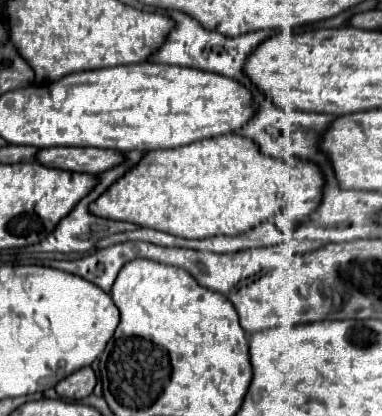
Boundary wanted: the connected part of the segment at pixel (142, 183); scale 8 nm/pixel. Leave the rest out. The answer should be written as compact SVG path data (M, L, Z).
M227 134L225 138L213 138L213 142L195 142L193 146L183 146L181 150L155 150L149 152L129 174L119 178L101 198L97 198L89 208L97 216L105 216L109 220L125 220L145 228L181 228L175 230L175 236L183 238L211 238L211 236L239 236L245 234L259 224L267 222L275 214L279 214L285 202L285 190L291 178L301 174L305 188L309 186L309 216L321 204L321 194L325 186L323 172L317 164L309 160L293 160L291 164L279 158L271 158L259 150L255 142L239 134Z

